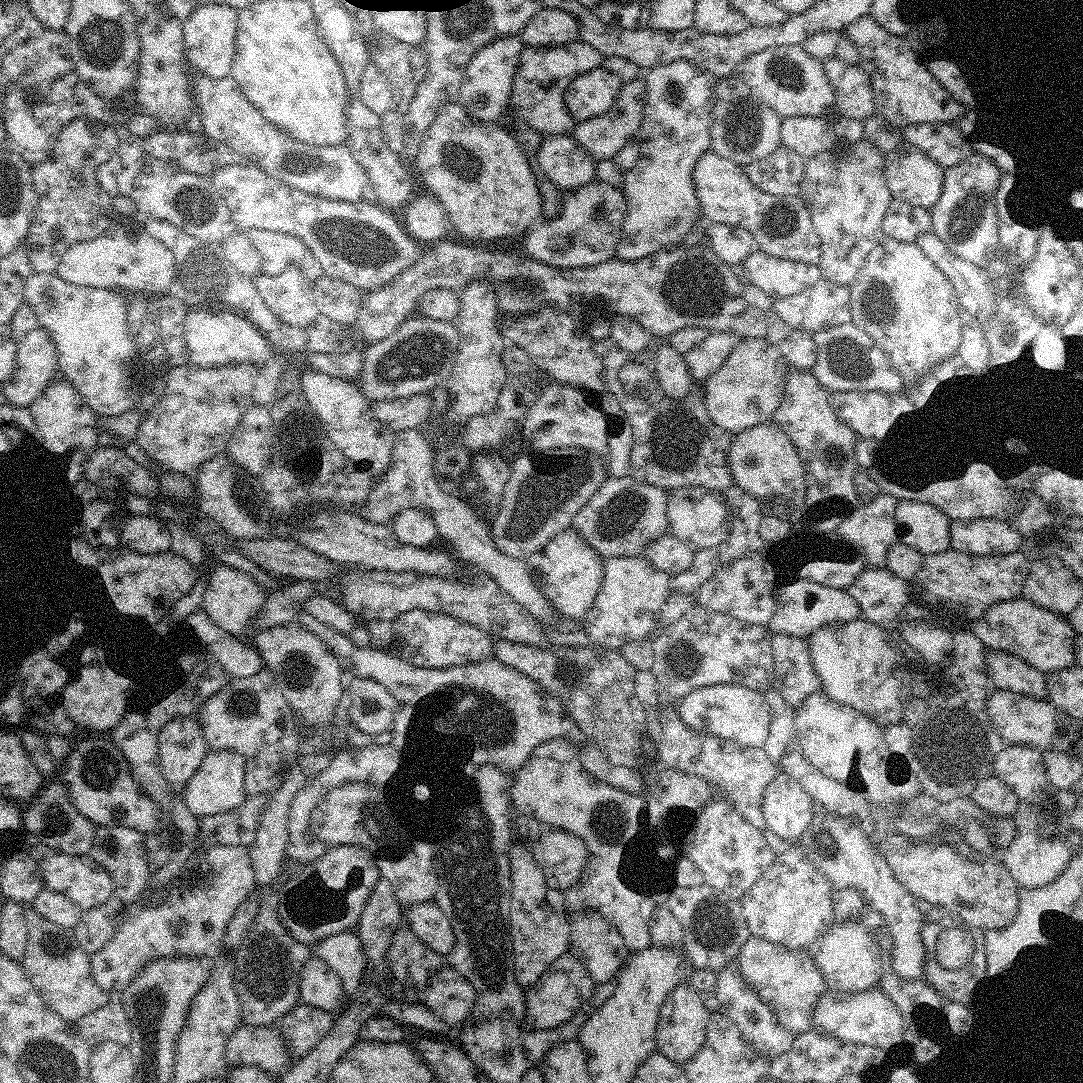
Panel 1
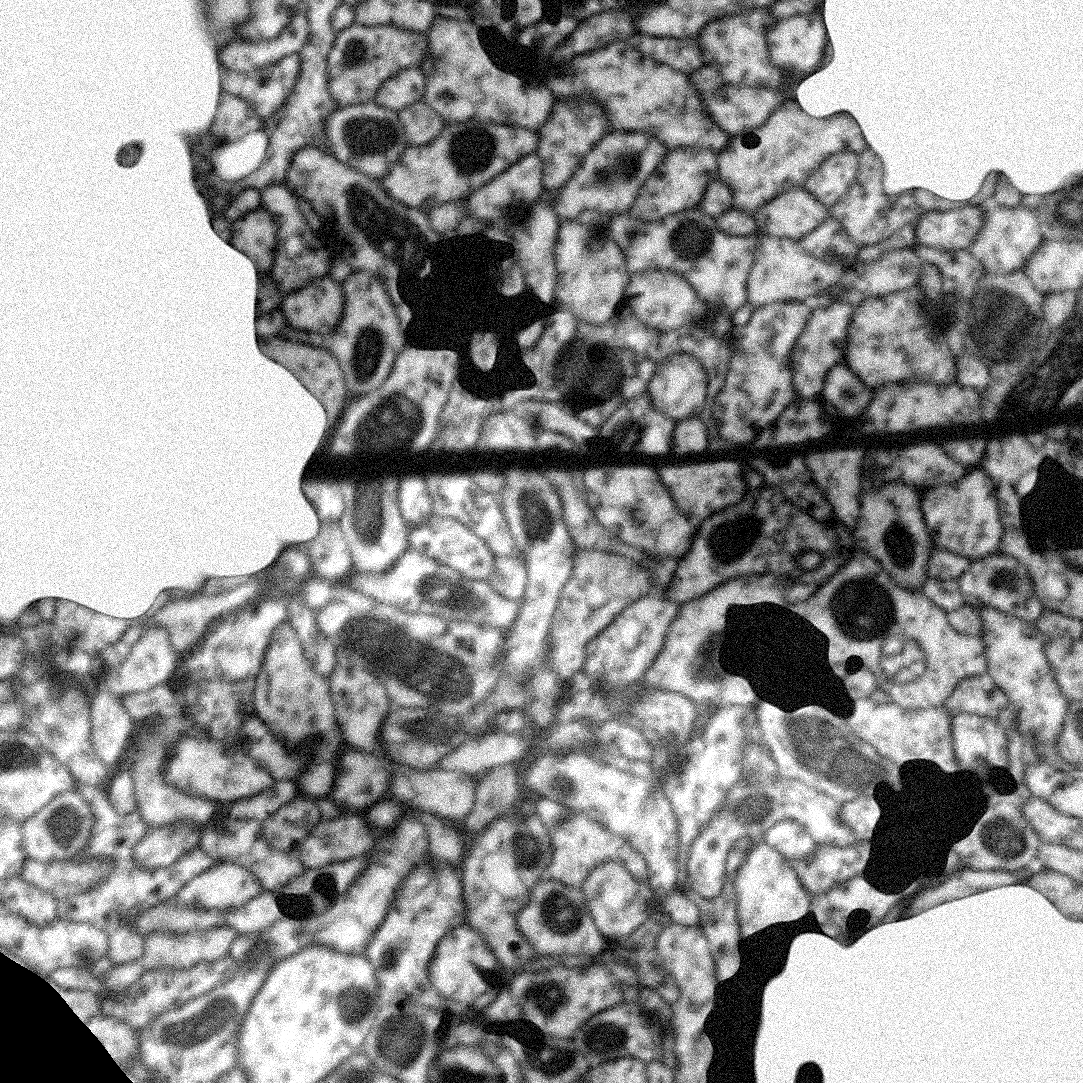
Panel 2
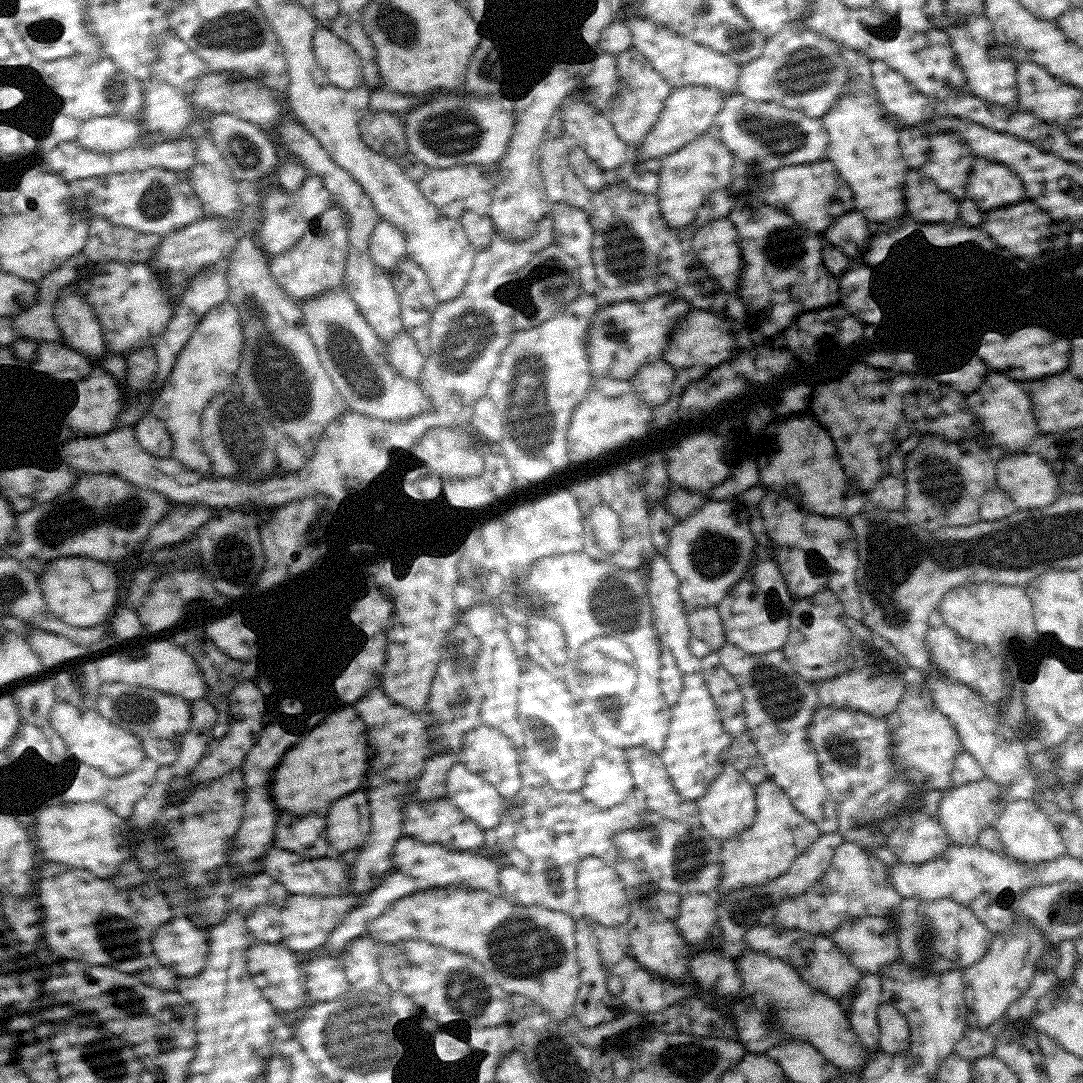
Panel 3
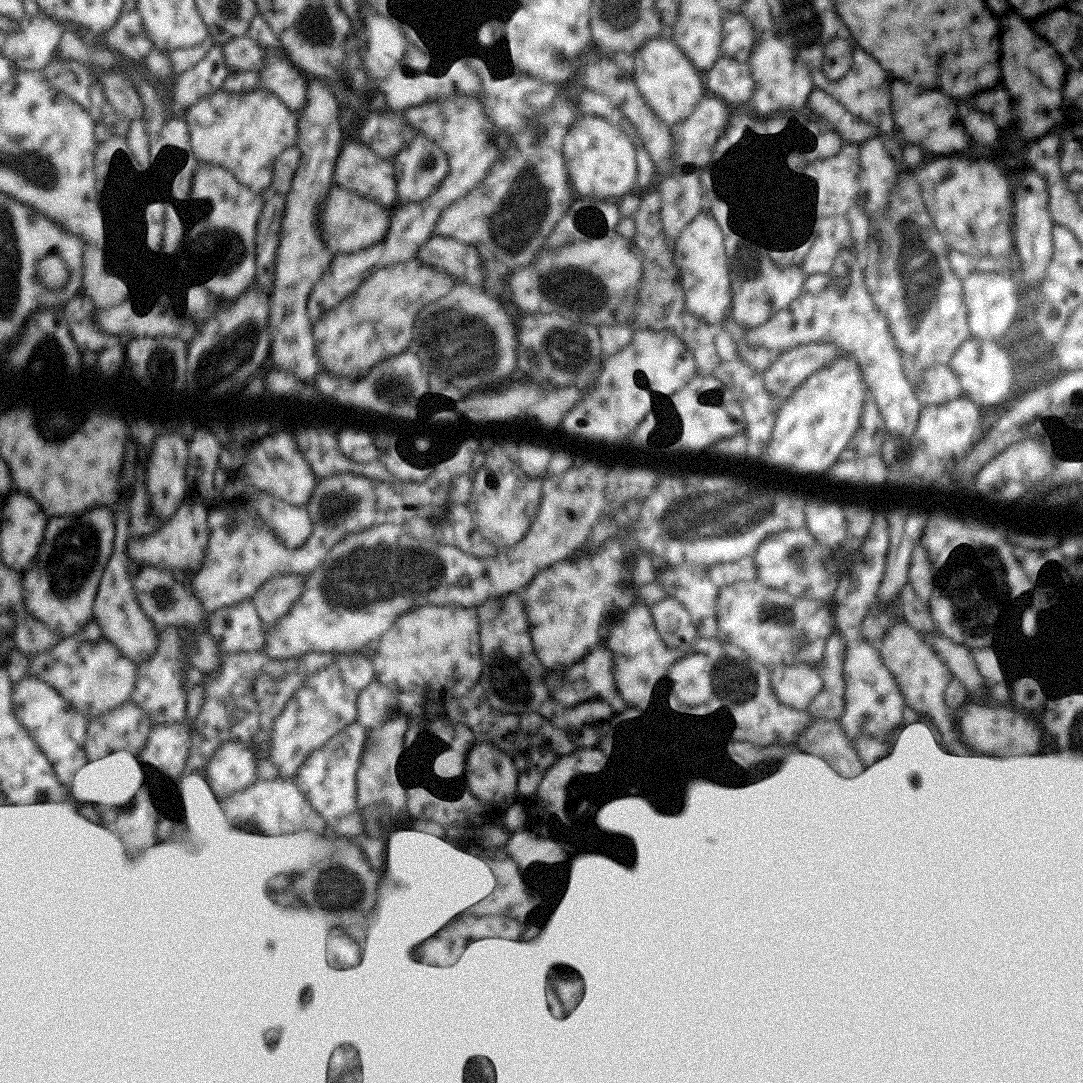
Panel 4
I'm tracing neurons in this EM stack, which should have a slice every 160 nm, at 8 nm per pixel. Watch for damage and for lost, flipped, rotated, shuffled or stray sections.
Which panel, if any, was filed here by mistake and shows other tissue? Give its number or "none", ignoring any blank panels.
none

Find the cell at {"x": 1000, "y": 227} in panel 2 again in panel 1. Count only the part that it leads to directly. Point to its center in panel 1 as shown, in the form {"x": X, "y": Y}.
{"x": 1021, "y": 722}

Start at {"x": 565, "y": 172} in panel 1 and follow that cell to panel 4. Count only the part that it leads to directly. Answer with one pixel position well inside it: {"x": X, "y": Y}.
{"x": 24, "y": 526}

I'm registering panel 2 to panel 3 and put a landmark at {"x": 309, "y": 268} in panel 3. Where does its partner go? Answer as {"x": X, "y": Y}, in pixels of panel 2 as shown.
{"x": 379, "y": 565}

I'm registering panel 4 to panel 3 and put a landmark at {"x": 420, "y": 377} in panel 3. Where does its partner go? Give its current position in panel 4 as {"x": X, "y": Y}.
{"x": 385, "y": 457}

